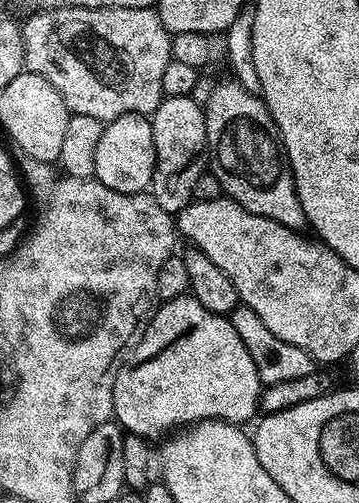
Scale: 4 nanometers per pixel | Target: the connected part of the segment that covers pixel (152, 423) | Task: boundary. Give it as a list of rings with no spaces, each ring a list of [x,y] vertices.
[[[188,293],[162,301],[154,309],[139,344],[129,353],[115,376],[113,418],[122,430],[146,440],[199,422],[245,424],[253,413],[258,413],[262,389],[255,360],[251,360],[251,352],[243,348],[243,340],[239,340],[239,332],[235,332],[228,317],[207,312],[207,308]]]

